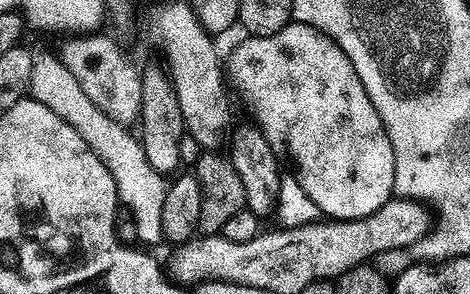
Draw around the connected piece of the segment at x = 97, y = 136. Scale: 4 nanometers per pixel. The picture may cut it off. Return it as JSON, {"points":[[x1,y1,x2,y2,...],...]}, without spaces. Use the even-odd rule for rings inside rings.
{"points":[[33,52,31,62,31,86,29,87,32,99,39,101,51,114,59,114,67,126,71,126,87,142,87,146,107,166,113,179,115,196,118,201,129,200,133,208,137,208,135,220,141,220,141,204,163,204,161,193,166,191,166,181,158,173,151,170,151,164,143,154,143,146,136,135,133,136,128,127,103,114,87,94,83,94,83,86,75,82,75,74,65,65,64,59,53,52]]}

